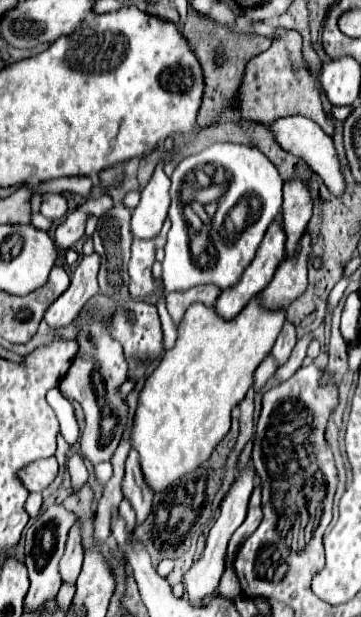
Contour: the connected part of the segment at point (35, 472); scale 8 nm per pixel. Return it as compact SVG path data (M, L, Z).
M51 457L51 459L41 459L41 461L35 461L27 467L23 467L17 477L19 481L23 483L23 487L29 491L29 493L35 493L35 491L43 491L57 475L57 459Z

